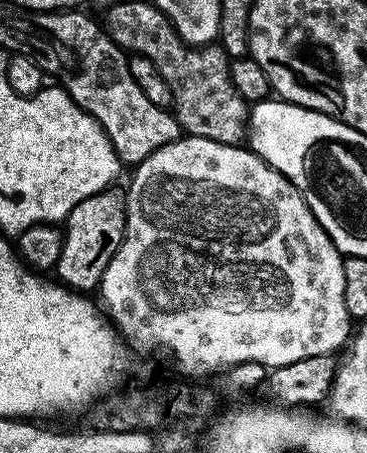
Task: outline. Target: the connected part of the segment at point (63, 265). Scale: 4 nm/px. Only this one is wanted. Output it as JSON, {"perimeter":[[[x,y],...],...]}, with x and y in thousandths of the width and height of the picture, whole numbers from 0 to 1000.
{"perimeter":[[[302,408],[286,422],[264,422],[251,435],[218,444],[218,453],[207,453],[174,488],[169,547],[153,605],[161,607],[155,614],[196,642],[245,647],[253,634],[259,640],[275,627],[283,594],[294,594],[294,576],[305,576],[316,550],[332,536],[343,512],[343,435],[330,419],[322,424],[316,415],[319,411]]]}

